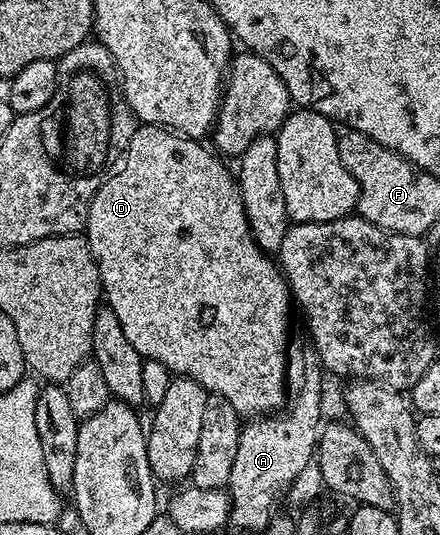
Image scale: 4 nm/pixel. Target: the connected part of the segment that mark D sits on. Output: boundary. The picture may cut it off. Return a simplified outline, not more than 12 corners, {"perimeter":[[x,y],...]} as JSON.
{"perimeter":[[138,126],[91,201],[142,360],[287,403],[291,292],[234,172]]}

